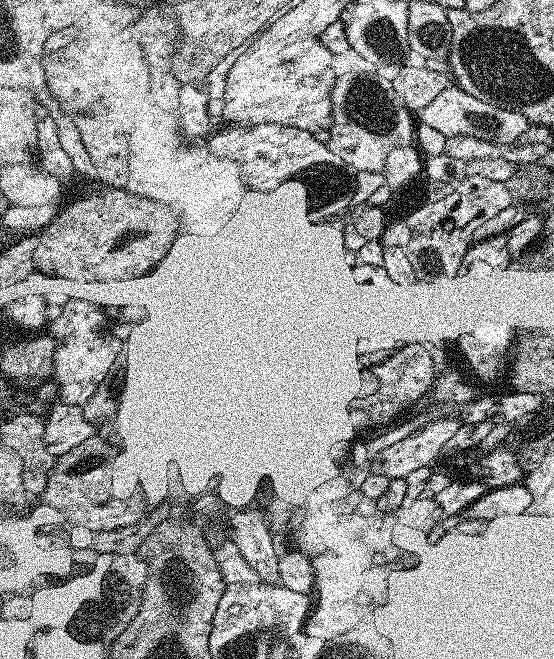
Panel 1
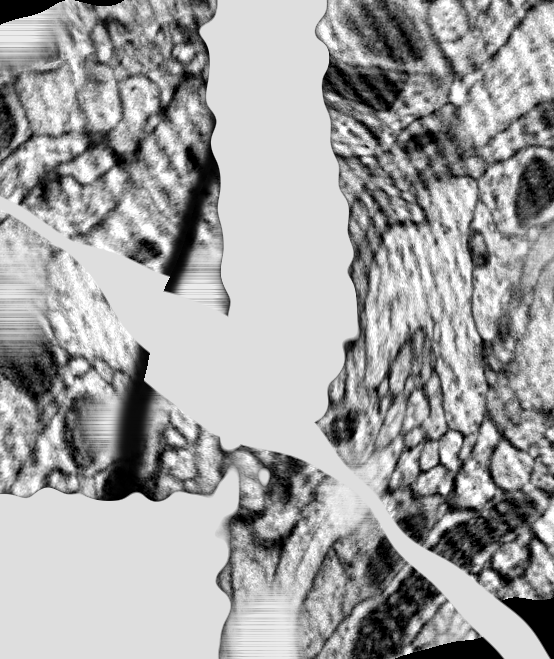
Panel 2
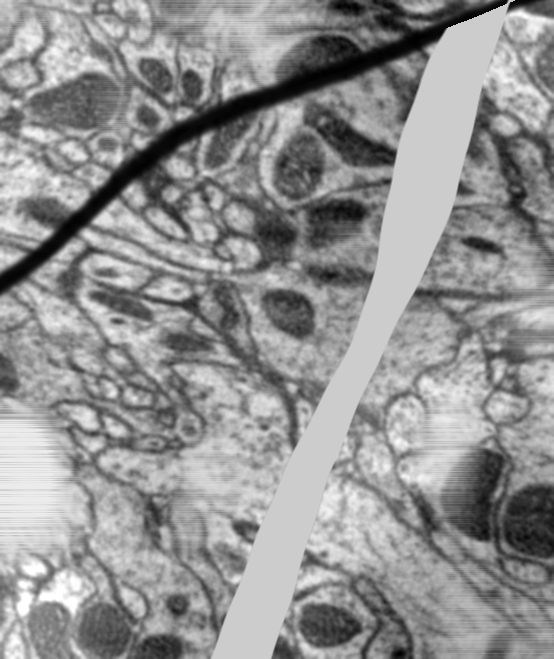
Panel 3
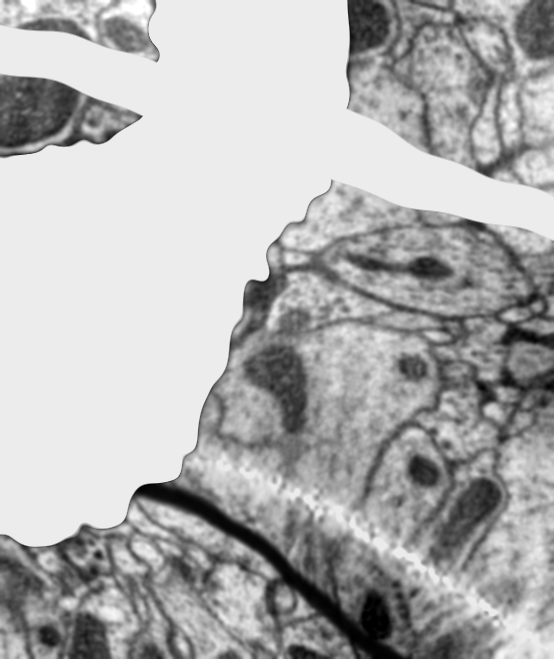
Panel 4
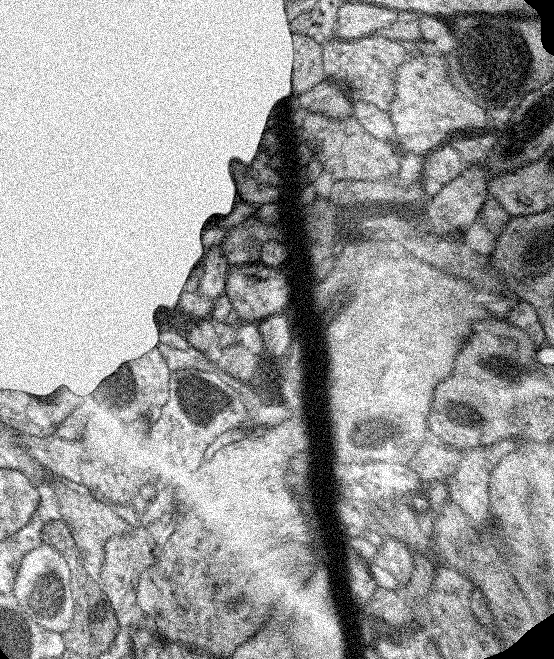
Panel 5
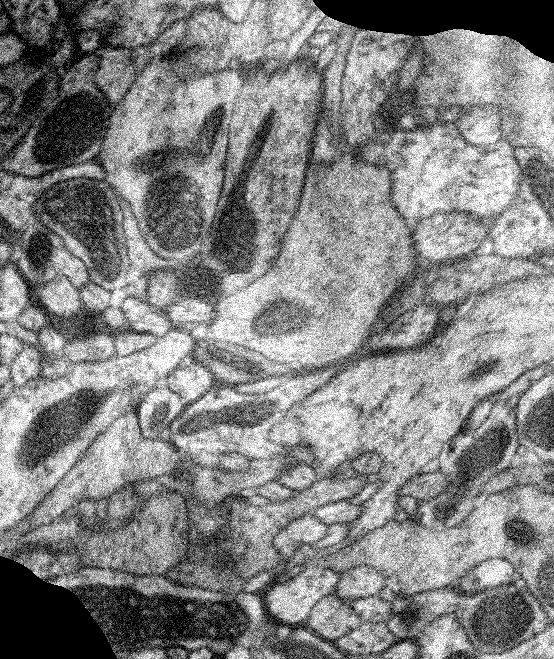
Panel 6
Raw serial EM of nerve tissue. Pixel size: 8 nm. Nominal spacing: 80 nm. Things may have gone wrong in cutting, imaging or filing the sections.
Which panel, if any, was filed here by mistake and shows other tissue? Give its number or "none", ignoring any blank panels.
none

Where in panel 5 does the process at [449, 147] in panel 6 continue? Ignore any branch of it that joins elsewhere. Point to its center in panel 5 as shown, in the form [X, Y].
[432, 462]

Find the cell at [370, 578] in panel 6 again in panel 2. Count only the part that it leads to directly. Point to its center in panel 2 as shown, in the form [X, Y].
[532, 427]

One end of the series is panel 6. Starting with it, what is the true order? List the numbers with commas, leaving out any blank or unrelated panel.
6, 3, 2, 4, 1, 5

